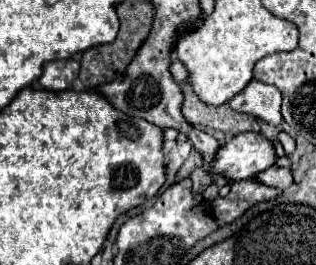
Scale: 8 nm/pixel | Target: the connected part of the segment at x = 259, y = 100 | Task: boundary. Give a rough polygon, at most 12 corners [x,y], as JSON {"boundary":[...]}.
{"boundary":[[250,84],[230,100],[236,112],[254,114],[280,126],[278,88]]}

